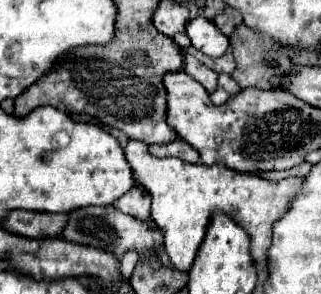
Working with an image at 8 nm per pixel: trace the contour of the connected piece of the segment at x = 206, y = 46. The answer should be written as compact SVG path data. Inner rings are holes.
M198 16L188 22L186 34L196 50L210 58L220 58L228 48L230 48L230 38L224 36L214 22L206 20L204 16Z

